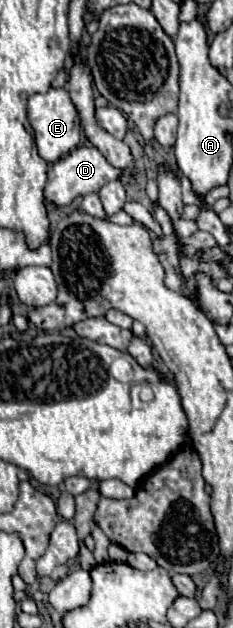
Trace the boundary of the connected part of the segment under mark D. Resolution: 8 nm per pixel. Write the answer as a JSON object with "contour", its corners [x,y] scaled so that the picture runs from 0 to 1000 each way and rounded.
{"contour":[[[343,232],[318,242],[300,242],[283,252],[223,261],[223,268],[206,271],[206,290],[197,290],[197,303],[189,303],[197,318],[240,322],[249,328],[292,328],[326,312],[421,306],[455,290],[498,287],[515,280],[524,280],[524,271],[464,261],[464,255],[446,252],[446,245],[421,236]]]}

